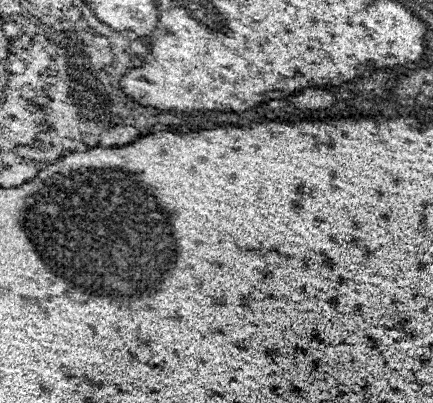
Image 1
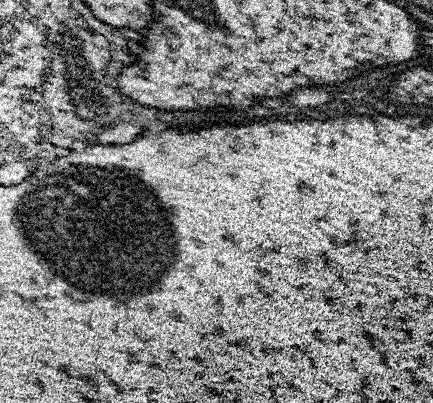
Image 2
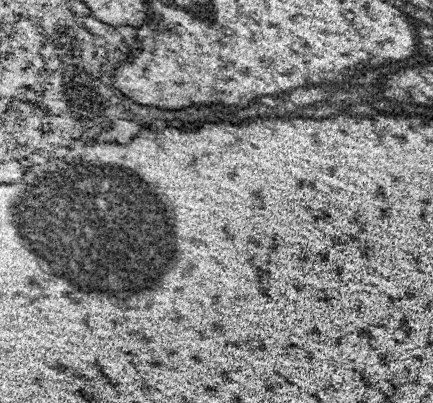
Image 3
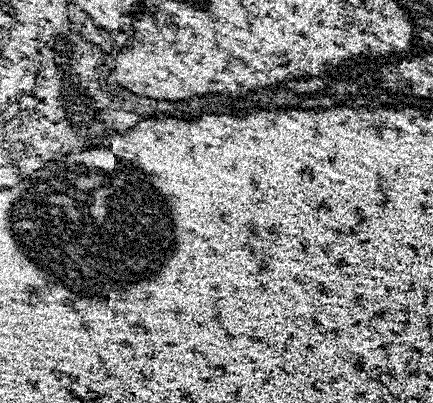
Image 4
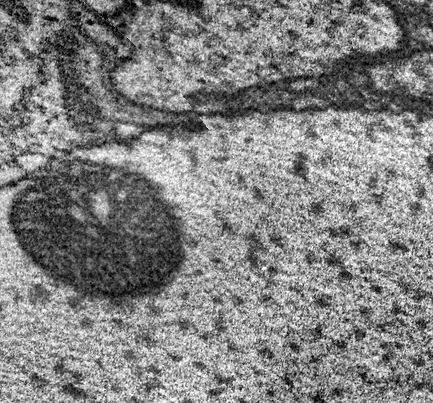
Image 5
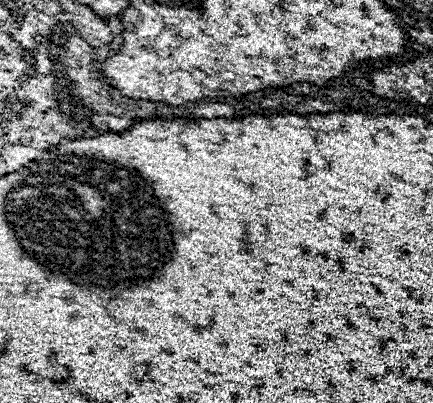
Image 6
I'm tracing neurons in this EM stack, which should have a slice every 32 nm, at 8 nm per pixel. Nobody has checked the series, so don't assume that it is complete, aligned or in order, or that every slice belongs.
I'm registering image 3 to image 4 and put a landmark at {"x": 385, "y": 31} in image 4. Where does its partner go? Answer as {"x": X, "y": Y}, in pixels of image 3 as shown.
{"x": 385, "y": 38}

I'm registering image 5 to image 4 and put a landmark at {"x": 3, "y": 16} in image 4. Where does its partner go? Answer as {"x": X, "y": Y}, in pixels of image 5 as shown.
{"x": 9, "y": 15}

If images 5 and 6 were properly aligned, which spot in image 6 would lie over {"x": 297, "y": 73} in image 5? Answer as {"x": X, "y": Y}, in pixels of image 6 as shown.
{"x": 303, "y": 79}

